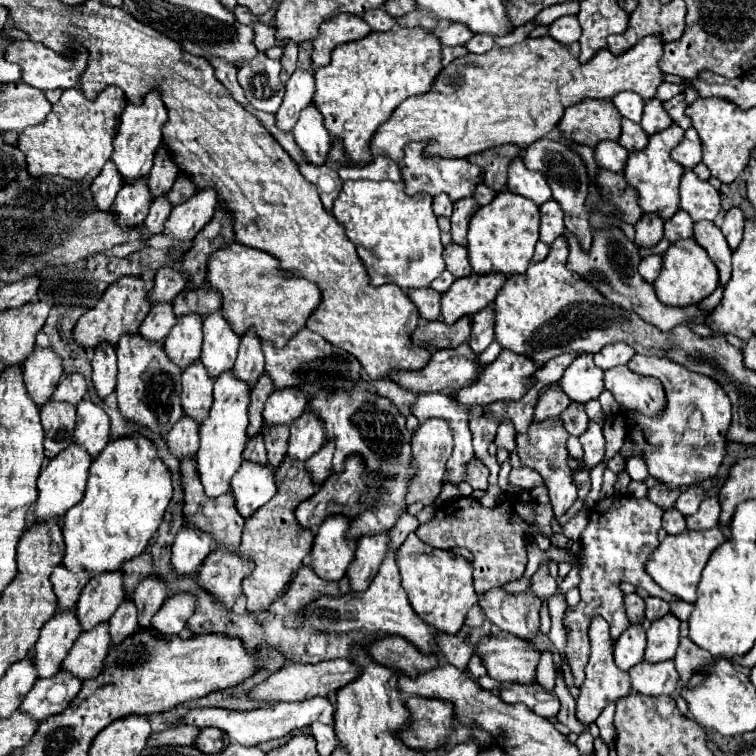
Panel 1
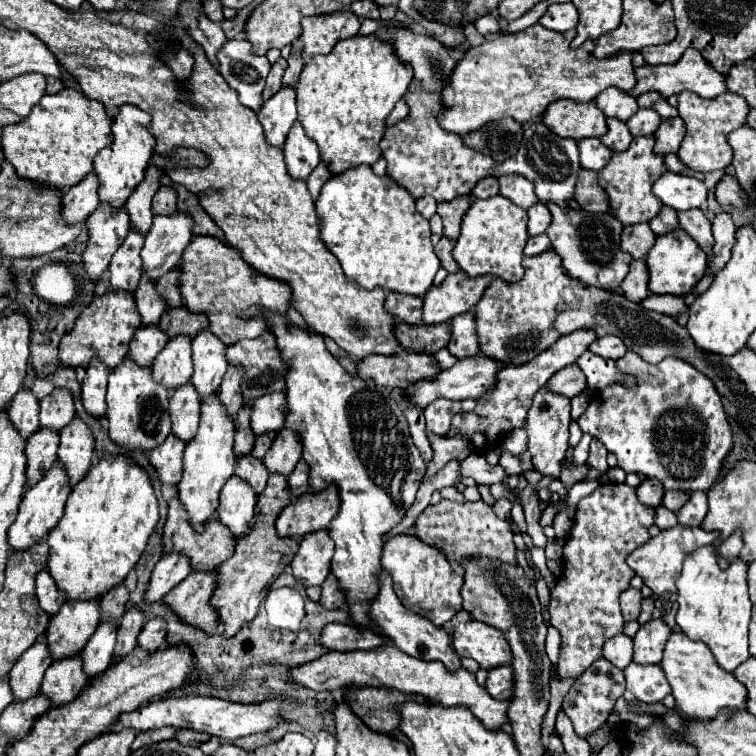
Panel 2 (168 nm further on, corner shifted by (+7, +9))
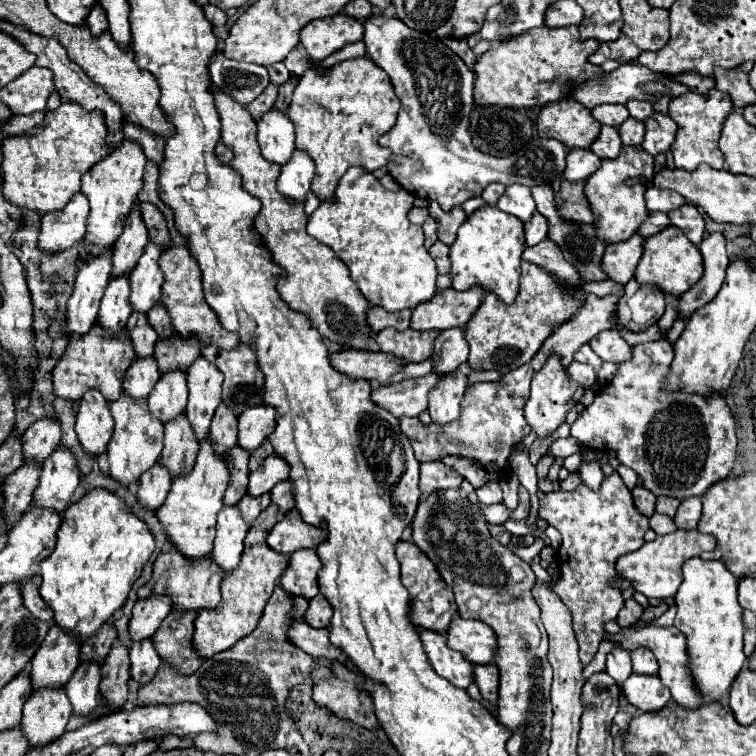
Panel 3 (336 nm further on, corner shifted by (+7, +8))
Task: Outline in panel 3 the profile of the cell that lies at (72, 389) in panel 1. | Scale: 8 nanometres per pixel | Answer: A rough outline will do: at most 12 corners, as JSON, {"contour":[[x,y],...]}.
{"contour":[[37,420],[23,434],[23,462],[45,460],[59,446],[61,426]]}

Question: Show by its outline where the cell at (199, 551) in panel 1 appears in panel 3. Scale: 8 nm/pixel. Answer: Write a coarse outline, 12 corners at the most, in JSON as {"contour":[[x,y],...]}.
{"contour":[[169,598],[137,600],[129,620],[133,642],[151,638],[171,612]]}

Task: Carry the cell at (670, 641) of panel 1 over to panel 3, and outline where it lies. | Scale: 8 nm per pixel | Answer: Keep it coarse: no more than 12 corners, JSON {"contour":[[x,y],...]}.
{"contour":[[647,648],[631,652],[633,672],[655,676],[657,658]]}

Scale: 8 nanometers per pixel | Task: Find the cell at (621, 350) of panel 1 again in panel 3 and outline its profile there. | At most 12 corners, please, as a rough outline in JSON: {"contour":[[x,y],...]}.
{"contour":[[603,330],[591,342],[603,362],[625,362],[633,348],[619,330]]}

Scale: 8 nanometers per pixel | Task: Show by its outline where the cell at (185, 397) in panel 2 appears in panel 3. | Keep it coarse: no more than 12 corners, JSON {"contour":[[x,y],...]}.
{"contour":[[187,416],[165,426],[159,464],[173,478],[187,476],[199,442]]}

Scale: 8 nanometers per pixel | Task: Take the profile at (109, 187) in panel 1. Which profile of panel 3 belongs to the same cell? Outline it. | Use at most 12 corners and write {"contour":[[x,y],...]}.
{"contour":[[79,192],[43,214],[37,246],[57,254],[83,238],[89,202]]}

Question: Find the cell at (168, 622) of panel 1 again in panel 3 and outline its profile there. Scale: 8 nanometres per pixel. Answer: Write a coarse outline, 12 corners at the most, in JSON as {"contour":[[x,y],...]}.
{"contour":[[151,640],[129,648],[131,680],[153,680],[161,658]]}

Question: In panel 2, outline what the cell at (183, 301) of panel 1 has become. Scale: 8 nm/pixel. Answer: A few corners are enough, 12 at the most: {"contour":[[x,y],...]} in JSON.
{"contour":[[185,305],[167,307],[161,329],[191,335],[207,329],[207,315]]}

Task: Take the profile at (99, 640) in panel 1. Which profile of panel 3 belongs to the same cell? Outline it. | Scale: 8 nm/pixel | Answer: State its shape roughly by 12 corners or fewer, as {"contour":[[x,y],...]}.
{"contour":[[39,690],[23,706],[29,748],[57,740],[71,718],[65,690]]}

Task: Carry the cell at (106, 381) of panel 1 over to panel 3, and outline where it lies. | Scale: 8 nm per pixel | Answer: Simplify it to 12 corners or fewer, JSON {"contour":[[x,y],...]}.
{"contour":[[97,390],[79,402],[75,430],[97,458],[113,434],[109,404]]}

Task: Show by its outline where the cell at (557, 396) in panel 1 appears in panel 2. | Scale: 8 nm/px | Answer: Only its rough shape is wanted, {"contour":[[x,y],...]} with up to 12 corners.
{"contour":[[567,365],[549,379],[549,391],[573,399],[587,381],[577,365]]}

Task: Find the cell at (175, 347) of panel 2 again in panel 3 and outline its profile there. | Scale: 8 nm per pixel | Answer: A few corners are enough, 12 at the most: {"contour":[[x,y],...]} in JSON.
{"contour":[[185,374],[159,378],[147,398],[149,412],[161,424],[185,412]]}

